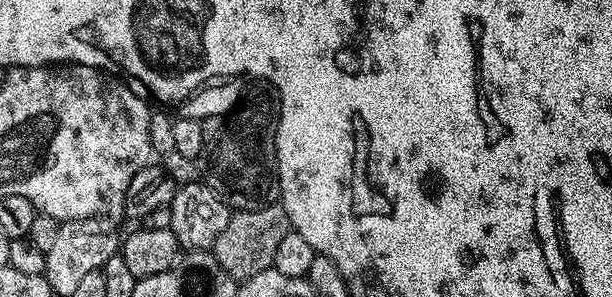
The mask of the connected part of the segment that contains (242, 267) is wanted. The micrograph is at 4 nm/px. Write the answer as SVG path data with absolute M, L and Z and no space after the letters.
M275 204L255 210L234 210L224 232L216 236L212 253L220 268L228 272L228 276L235 280L245 280L273 267L276 244L280 244L280 240L284 240L284 236L291 233L291 230L290 221L281 205Z

